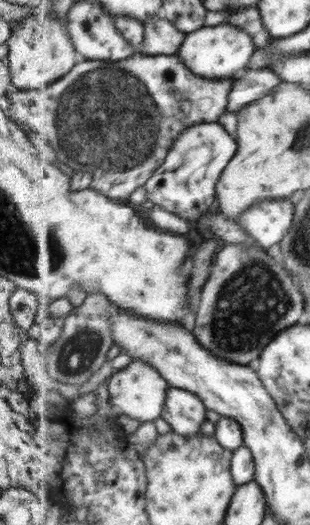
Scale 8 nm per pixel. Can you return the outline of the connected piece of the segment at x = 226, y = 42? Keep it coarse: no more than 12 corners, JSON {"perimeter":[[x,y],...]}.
{"perimeter":[[223,23],[189,33],[179,56],[199,76],[245,73],[253,35]]}

